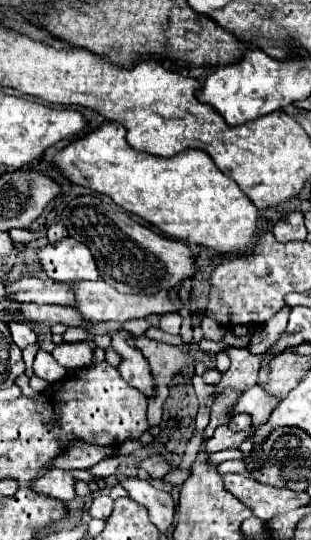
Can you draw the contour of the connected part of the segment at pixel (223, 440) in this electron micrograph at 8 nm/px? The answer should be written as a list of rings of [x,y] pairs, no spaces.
[[[221,426],[215,430],[215,436],[211,440],[207,440],[205,448],[207,448],[207,452],[219,452],[225,448],[239,448],[243,440],[247,440],[247,438],[239,438],[239,432],[231,432],[227,426]]]

